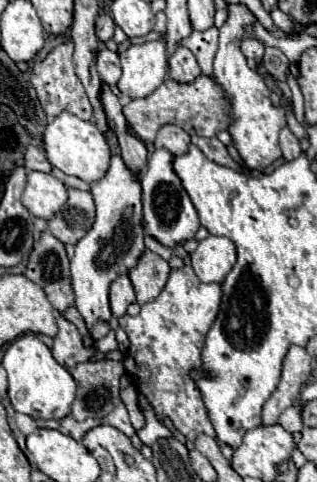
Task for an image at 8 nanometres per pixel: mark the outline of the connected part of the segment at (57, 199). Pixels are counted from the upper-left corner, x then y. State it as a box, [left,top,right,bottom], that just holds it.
[21,171,67,219]

